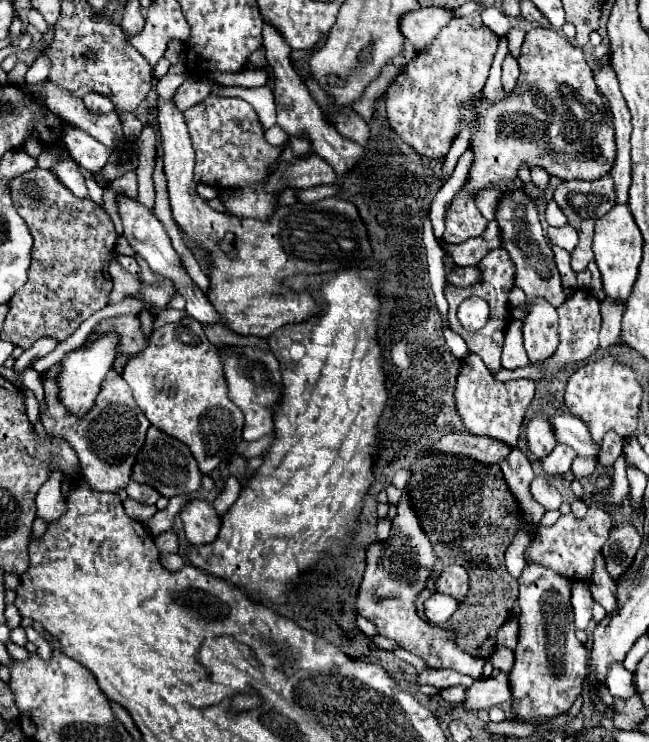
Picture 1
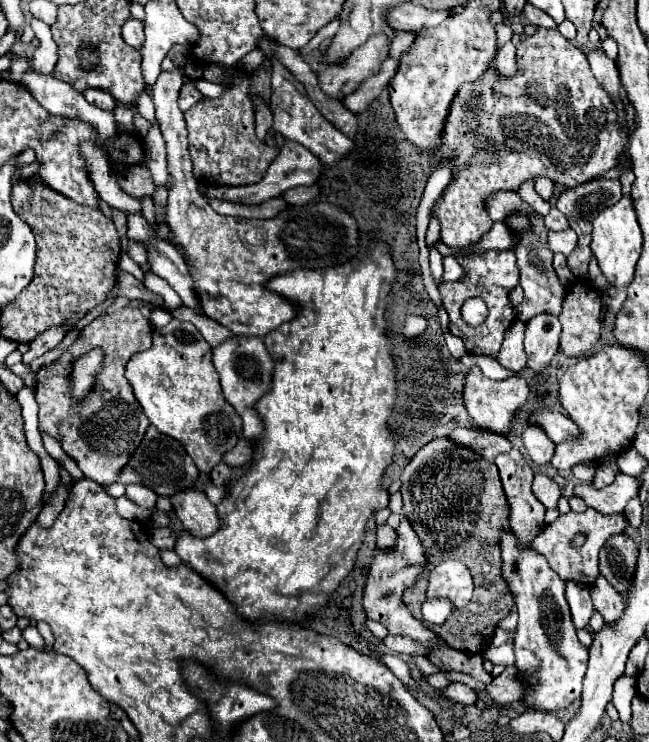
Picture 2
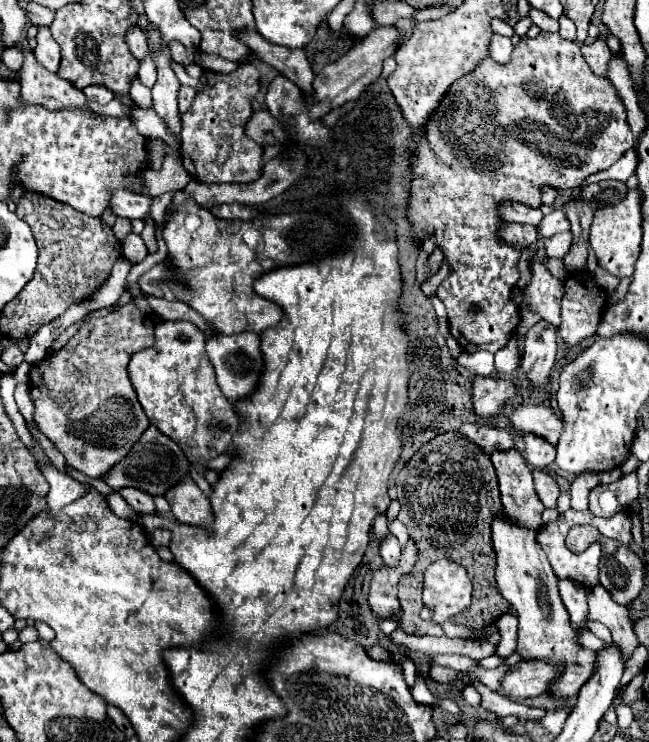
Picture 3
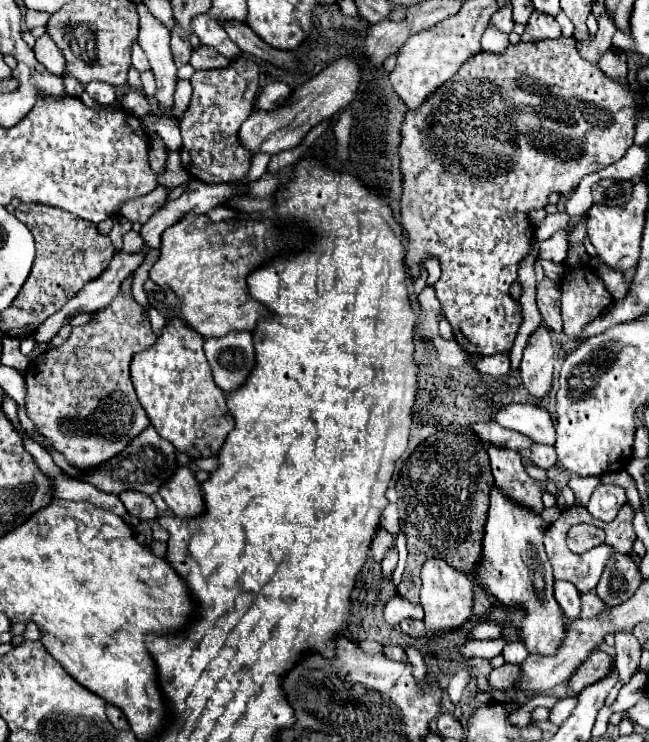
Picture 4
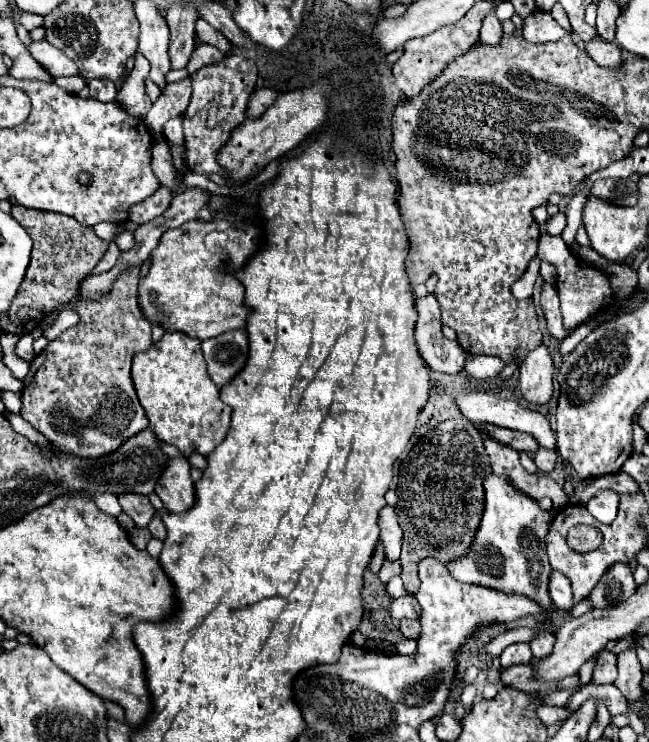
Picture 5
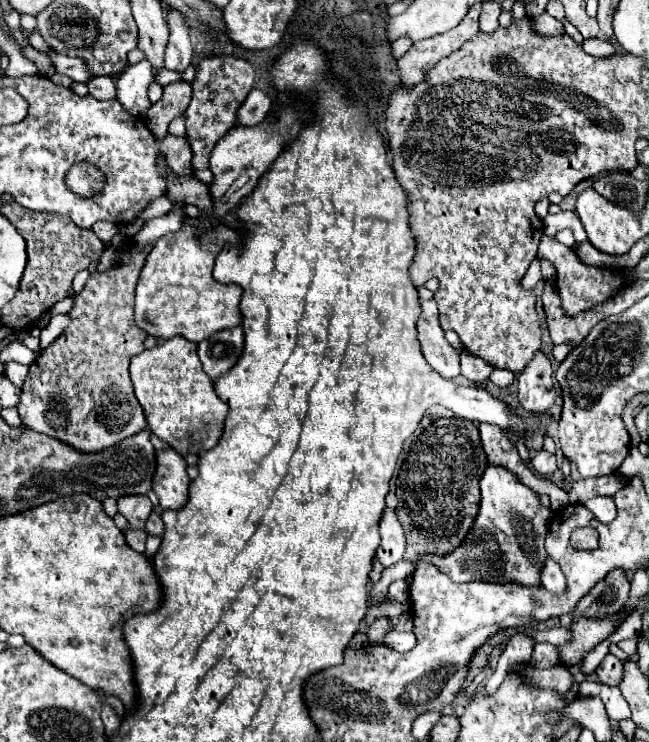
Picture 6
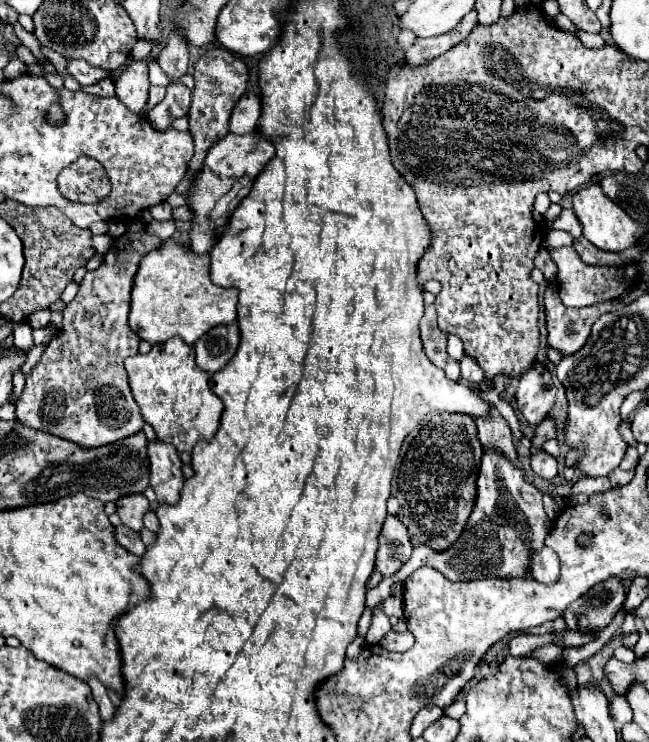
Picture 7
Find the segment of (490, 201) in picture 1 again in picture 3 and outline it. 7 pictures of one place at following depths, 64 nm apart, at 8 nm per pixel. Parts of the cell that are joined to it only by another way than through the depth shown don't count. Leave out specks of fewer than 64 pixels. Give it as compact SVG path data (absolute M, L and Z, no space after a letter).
M500 202L500 220L536 226L542 220L542 212L538 208L530 210L526 204L520 202Z

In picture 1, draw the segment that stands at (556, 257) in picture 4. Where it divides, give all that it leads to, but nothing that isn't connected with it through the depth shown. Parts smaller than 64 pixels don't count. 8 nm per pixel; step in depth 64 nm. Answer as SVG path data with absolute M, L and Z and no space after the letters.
M564 224L564 226L558 226L558 228L550 226L548 228L548 238L550 238L552 244L556 244L556 246L560 246L570 253L578 244L578 234L570 224Z

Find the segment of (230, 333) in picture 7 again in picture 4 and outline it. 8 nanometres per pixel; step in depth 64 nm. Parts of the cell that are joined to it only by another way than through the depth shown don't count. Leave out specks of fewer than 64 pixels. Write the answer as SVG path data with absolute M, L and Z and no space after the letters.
M232 332L222 338L208 338L204 342L204 352L212 366L214 382L224 394L244 386L256 366L252 332Z

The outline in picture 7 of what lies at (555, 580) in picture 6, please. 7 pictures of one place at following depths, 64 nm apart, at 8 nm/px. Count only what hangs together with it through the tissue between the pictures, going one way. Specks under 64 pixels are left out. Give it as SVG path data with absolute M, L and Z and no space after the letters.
M542 548L532 558L532 578L542 584L554 584L556 578L560 578L560 560L554 550Z

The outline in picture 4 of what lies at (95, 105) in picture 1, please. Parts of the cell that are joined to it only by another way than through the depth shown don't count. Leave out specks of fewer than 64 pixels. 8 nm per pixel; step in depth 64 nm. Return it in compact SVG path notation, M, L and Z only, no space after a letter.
M90 82L86 86L86 92L88 92L88 96L92 96L96 102L100 102L104 106L112 104L116 100L116 90L104 82Z

